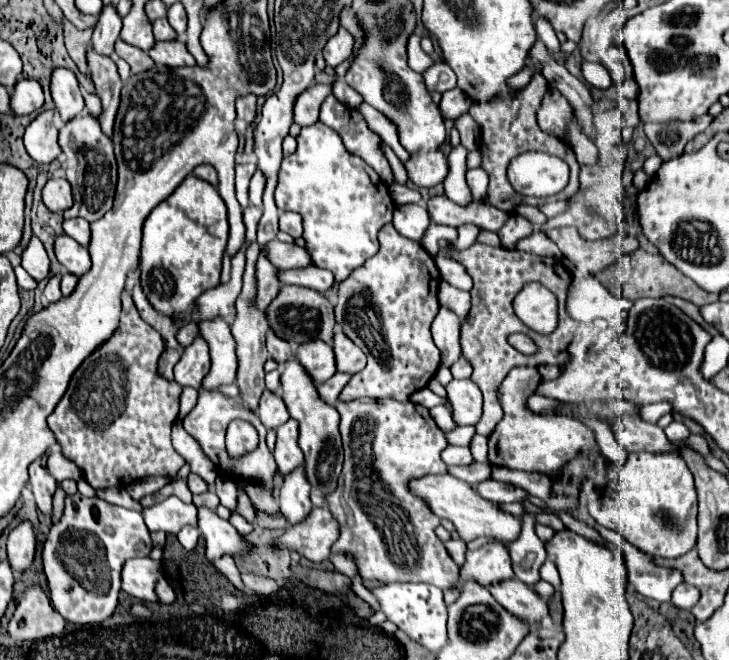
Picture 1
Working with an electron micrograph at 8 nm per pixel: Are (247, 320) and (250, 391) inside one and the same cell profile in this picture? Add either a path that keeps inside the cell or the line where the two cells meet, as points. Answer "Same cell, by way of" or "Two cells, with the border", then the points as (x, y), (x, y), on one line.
Same cell, by way of (255, 348)

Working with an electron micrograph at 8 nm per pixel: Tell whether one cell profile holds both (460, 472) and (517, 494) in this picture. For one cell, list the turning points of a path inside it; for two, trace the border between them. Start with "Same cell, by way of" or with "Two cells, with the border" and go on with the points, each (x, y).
Two cells, with the border (474, 487), (476, 484), (479, 484), (480, 482), (483, 482), (484, 480), (491, 478)

